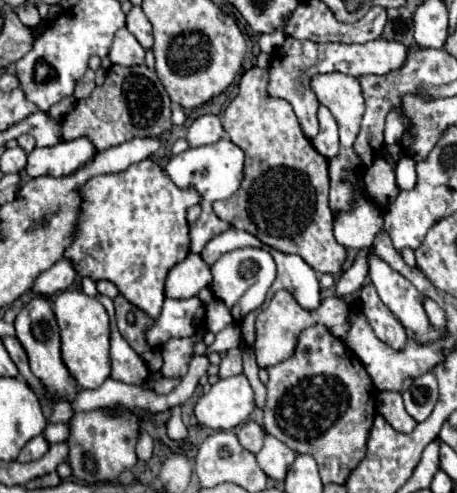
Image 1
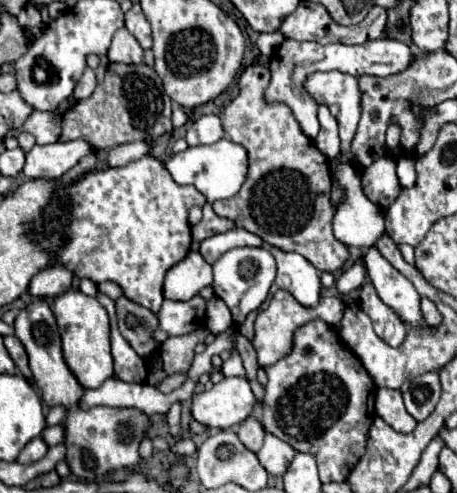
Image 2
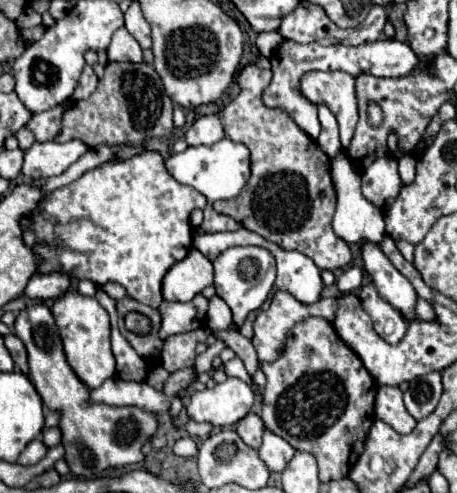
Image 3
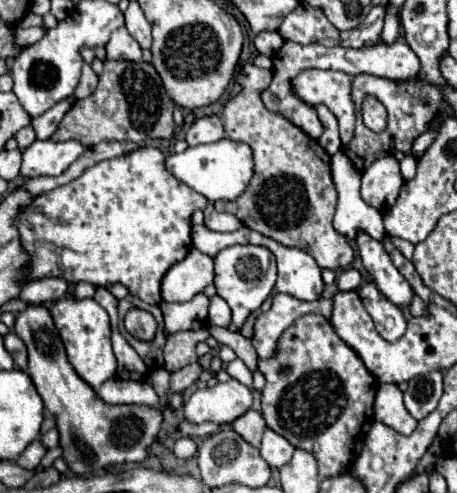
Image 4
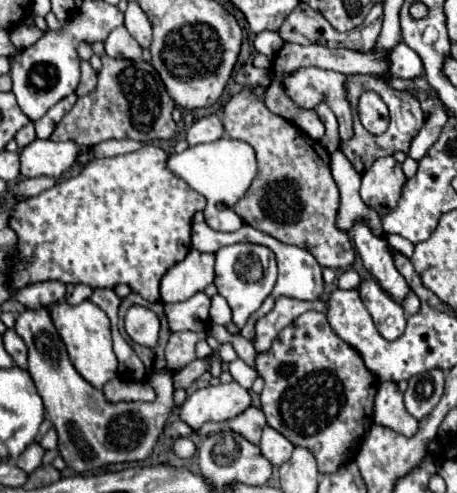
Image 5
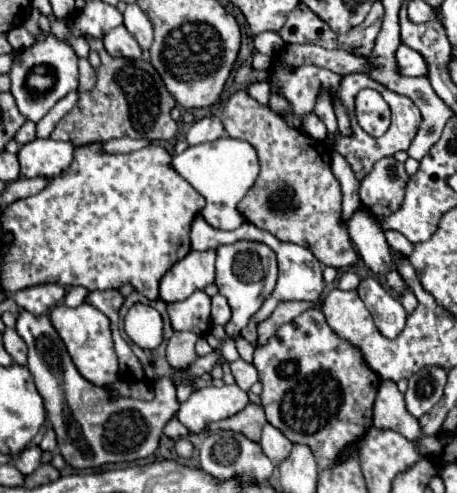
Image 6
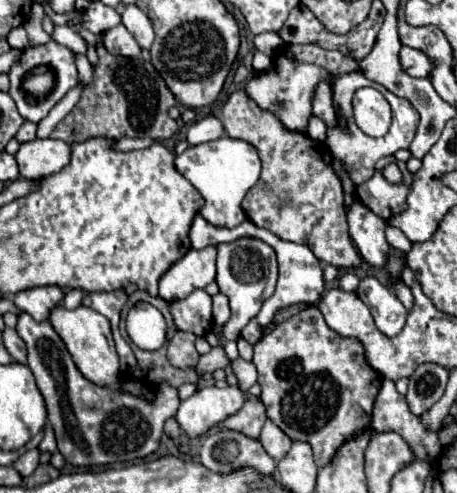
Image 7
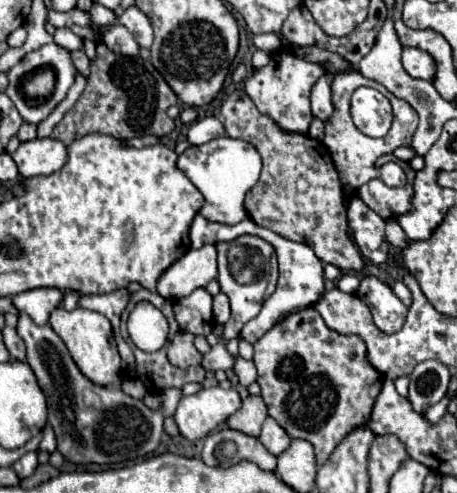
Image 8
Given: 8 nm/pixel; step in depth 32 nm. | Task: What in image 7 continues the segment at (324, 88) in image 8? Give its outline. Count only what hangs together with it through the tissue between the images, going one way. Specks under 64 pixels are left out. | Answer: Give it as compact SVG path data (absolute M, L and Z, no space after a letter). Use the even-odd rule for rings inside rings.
M320 80L320 84L314 90L312 114L318 116L326 124L334 124L334 120L336 120L336 116L334 116L336 114L336 108L332 104L332 92L330 92L328 80Z

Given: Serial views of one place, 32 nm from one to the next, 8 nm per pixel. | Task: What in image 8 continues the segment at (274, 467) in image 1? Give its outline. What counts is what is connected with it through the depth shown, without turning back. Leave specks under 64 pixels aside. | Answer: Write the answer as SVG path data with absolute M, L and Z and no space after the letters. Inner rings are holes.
M268 416L268 418L264 420L260 440L262 440L262 444L264 444L274 456L278 456L280 452L284 452L284 448L288 448L288 444L290 444L292 438L288 436L288 432L286 432L272 416Z

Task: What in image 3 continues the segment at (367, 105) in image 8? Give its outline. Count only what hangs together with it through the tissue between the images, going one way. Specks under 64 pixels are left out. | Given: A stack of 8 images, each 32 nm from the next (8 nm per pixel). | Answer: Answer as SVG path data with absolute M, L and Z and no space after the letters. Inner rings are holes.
M368 102L368 124L378 128L378 126L382 126L382 118L384 118L382 108L376 102Z

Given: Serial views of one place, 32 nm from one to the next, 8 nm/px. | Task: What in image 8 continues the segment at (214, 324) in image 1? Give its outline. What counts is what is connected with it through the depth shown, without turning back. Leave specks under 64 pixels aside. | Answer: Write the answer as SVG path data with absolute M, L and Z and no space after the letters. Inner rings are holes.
M224 292L214 296L214 322L216 324L226 324L230 318L230 302Z

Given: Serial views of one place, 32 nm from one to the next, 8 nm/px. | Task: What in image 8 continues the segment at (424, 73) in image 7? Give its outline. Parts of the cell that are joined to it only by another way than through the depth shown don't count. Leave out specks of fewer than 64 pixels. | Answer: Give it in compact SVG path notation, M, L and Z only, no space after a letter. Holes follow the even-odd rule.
M404 48L402 50L402 64L404 64L404 70L414 78L432 82L436 76L436 66L438 66L436 60L420 48Z

